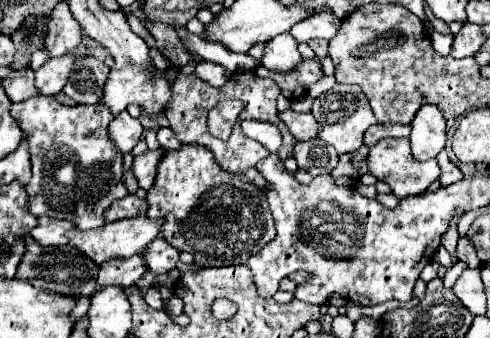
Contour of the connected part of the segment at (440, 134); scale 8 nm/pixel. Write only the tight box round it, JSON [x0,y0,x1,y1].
[412,105,446,161]

